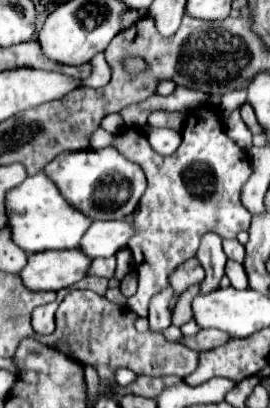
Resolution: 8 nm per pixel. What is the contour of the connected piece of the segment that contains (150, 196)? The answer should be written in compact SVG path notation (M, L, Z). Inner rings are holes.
M199 106L187 114L183 142L171 156L159 158L149 142L139 142L135 128L117 134L115 148L127 160L139 164L147 176L147 190L139 202L139 212L133 216L135 234L129 238L139 272L139 290L131 296L131 310L147 316L151 296L169 286L167 276L181 262L195 256L205 232L235 238L241 230L249 230L251 214L241 206L239 194L251 176L251 164L247 152L225 134L221 112L215 106Z

